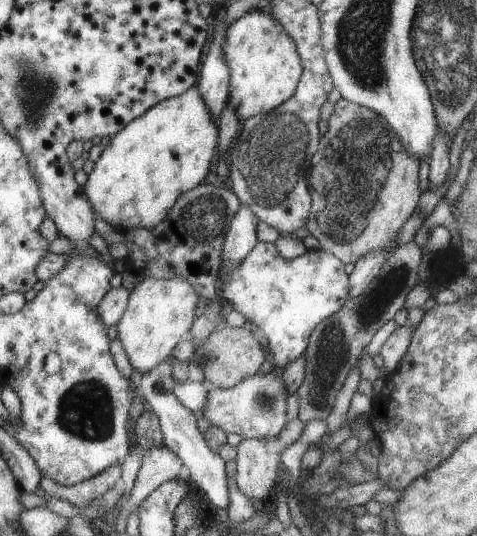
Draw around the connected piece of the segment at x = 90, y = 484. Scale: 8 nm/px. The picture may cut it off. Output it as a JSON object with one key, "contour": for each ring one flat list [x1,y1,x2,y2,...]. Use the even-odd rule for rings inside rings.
{"contour":[[113,464,107,466,101,474,95,474,93,478,78,482,70,487,61,486,51,478,40,475,38,486,42,488,46,498,58,497,64,499,79,508,87,508,111,489,120,479,120,466]]}

